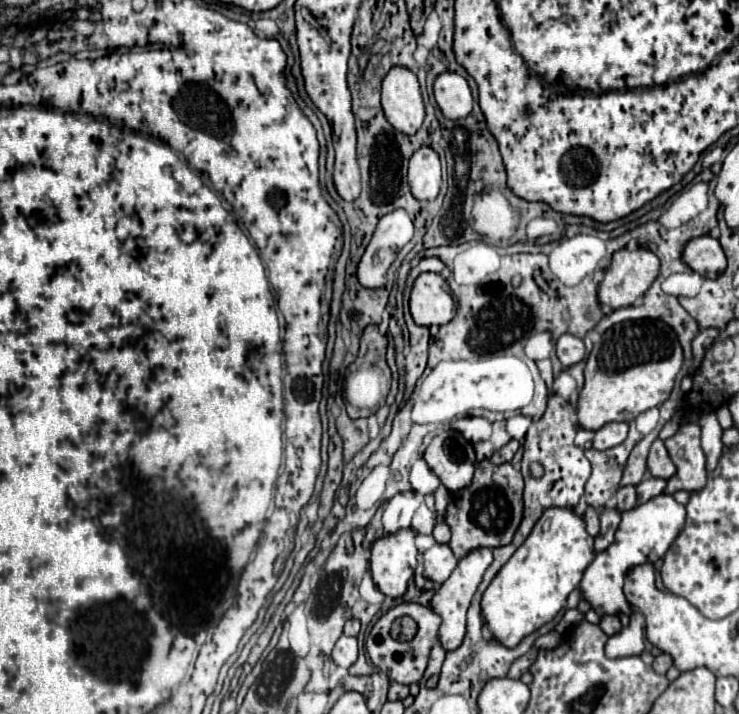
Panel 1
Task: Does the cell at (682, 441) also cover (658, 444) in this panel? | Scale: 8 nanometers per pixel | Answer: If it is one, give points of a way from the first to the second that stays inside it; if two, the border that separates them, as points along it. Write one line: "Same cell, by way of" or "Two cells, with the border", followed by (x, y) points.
Two cells, with the border (664, 441), (666, 449), (668, 449), (668, 453), (677, 469), (676, 475), (667, 481)

